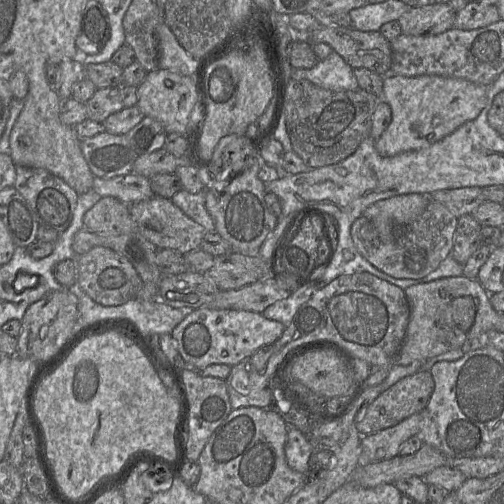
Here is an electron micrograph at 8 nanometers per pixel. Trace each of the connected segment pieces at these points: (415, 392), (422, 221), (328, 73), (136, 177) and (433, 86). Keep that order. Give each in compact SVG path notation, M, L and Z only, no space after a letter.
M419 371L406 376L393 386L382 392L361 415L357 423L357 430L360 435L366 436L389 427L395 426L413 414L422 412L427 406L435 383L430 371Z
M431 200L425 211L397 233L396 239L384 244L374 224L364 216L351 225L351 238L356 250L373 266L396 279L419 279L438 268L451 253L458 218L436 200Z
M334 50L324 60L319 60L312 68L294 68L291 78L308 80L328 90L342 91L359 88L354 70Z
M134 172L112 178L94 176L92 189L100 197L110 196L130 205L154 196L150 179Z
M388 74L383 78L384 100L392 110L392 120L375 140L375 148L383 157L428 148L450 135L468 121L476 119L487 104L488 86L461 78L437 75L406 77Z

